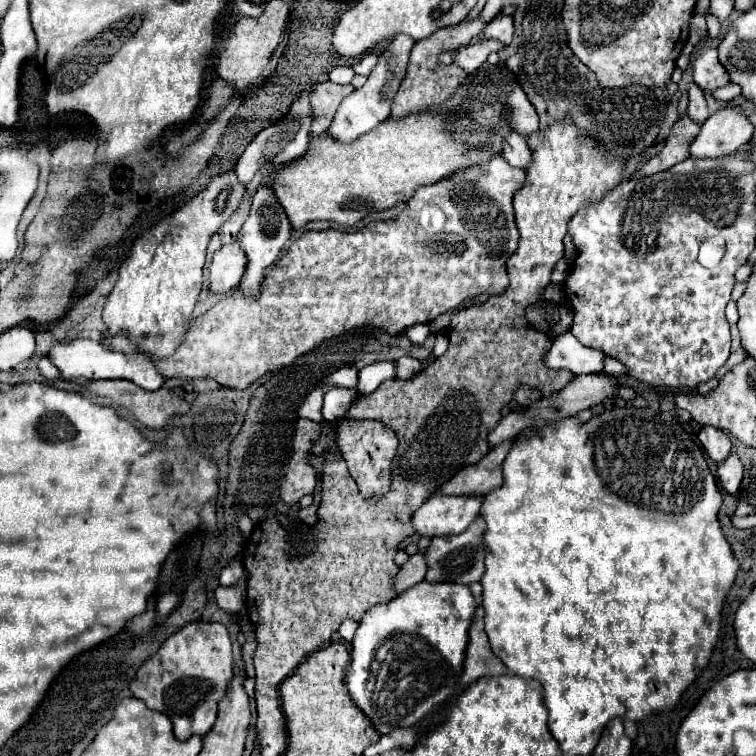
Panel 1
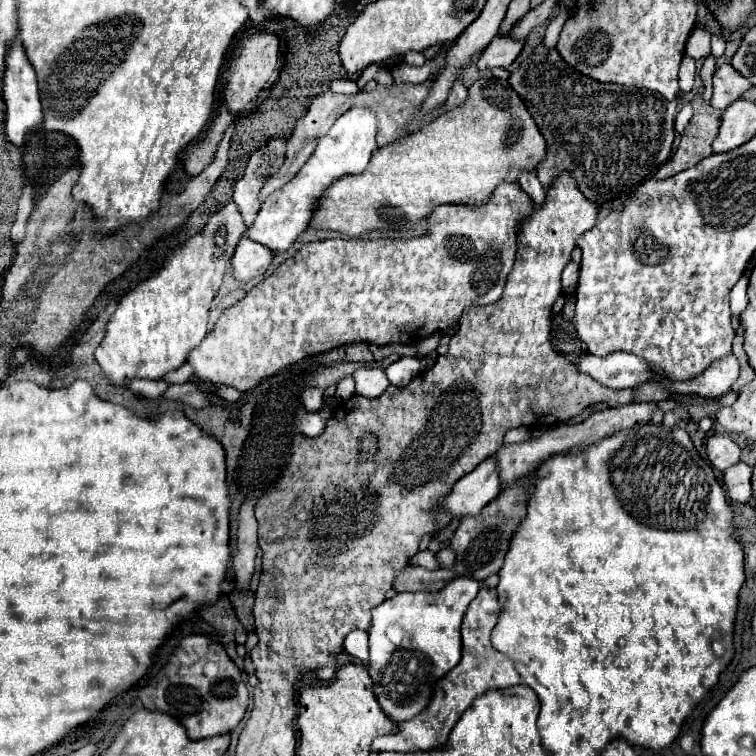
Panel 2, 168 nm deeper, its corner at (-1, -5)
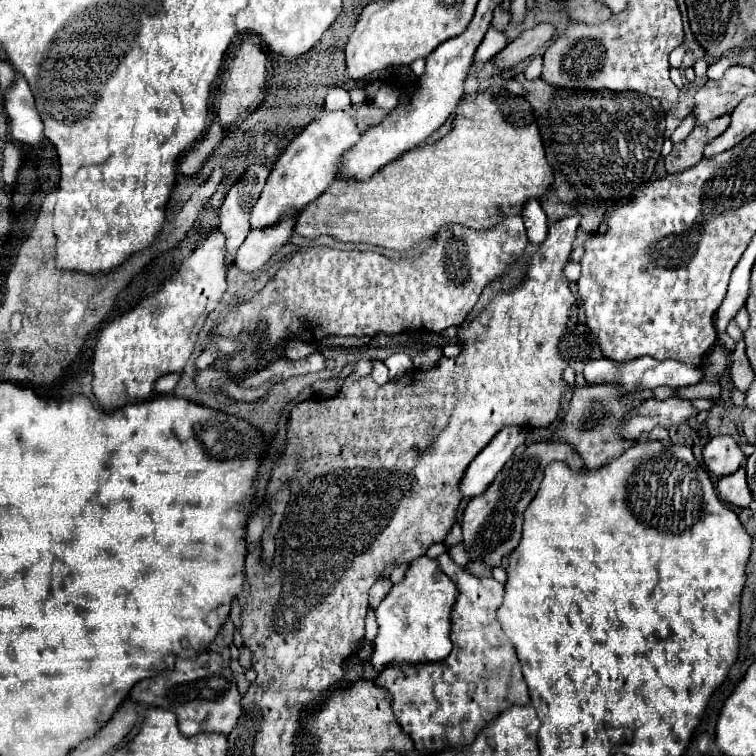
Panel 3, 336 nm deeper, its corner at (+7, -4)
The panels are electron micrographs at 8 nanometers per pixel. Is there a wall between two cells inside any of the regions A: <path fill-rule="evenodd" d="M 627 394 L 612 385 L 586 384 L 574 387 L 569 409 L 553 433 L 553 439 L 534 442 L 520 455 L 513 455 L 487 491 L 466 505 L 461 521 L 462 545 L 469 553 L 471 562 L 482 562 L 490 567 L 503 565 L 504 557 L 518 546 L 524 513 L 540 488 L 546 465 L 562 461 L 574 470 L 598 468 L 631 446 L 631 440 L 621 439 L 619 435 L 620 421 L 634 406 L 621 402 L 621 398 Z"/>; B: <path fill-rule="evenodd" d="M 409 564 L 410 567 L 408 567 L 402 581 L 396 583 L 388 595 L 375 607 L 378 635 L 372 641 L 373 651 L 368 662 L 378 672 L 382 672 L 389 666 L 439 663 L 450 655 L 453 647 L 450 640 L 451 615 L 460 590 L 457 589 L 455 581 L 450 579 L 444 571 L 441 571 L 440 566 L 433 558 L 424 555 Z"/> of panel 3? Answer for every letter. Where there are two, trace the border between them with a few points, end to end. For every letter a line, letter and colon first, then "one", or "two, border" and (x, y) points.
A: two, border (553, 439), (570, 444), (579, 454), (585, 467)
B: one

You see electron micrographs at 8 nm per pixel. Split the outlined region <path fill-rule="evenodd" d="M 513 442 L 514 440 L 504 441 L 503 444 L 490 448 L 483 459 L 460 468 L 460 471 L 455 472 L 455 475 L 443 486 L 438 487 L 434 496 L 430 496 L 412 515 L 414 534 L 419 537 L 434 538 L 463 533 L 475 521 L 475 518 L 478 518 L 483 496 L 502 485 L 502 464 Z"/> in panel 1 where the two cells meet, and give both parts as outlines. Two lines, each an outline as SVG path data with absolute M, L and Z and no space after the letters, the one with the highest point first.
M514 440L504 441L503 444L490 448L483 459L460 468L460 471L455 472L435 493L470 497L485 496L497 489L503 483L501 468L513 442Z
M434 494L412 515L414 534L419 537L459 535L471 525L481 508L483 496Z

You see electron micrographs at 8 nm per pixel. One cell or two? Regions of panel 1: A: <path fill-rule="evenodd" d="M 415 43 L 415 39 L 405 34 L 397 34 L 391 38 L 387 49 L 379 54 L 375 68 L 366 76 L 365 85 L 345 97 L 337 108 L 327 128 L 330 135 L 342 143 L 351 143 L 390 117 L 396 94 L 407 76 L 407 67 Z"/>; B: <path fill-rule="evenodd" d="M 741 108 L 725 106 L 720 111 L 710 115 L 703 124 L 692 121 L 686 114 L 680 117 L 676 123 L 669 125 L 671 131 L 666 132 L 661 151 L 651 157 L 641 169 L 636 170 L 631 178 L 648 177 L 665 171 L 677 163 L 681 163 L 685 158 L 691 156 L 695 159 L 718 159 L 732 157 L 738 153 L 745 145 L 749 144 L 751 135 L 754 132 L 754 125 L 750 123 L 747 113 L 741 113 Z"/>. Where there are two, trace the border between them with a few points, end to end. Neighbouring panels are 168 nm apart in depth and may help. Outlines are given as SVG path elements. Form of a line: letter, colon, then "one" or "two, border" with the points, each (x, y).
A: one
B: two, border (702, 124), (688, 144), (687, 152), (690, 155)

